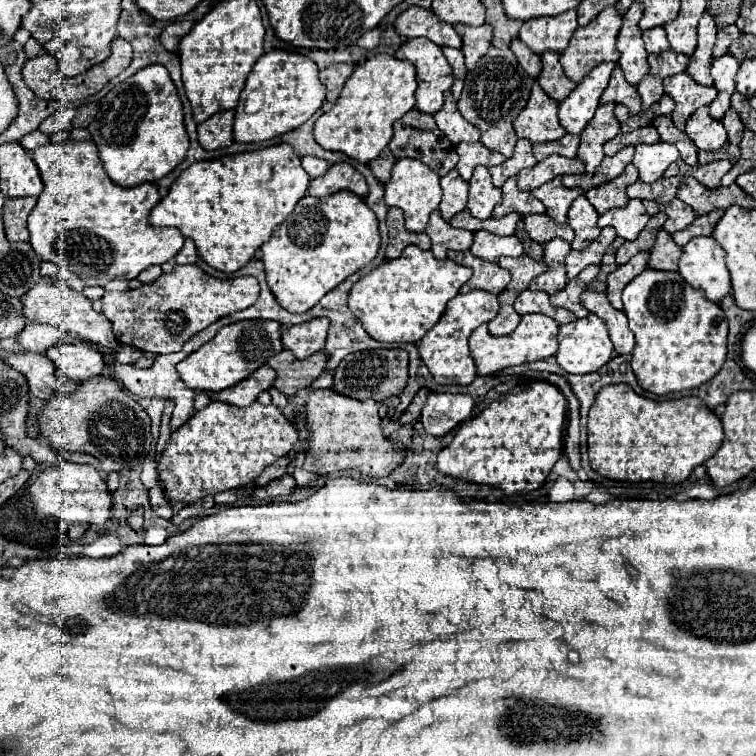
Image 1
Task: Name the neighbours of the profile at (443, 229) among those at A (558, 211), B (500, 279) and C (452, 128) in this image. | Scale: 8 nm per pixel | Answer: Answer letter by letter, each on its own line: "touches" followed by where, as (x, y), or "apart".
A: apart
B: touches (456, 250)
C: apart

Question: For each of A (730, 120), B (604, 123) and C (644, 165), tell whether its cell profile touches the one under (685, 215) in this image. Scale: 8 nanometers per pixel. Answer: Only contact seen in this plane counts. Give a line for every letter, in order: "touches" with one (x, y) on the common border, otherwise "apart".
A: apart
B: apart
C: apart

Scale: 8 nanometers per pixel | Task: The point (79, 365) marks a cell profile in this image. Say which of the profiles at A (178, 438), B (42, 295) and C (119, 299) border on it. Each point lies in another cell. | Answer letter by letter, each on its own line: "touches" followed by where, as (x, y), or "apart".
A: apart
B: touches (89, 343)
C: apart

